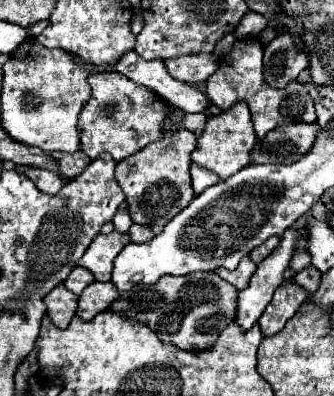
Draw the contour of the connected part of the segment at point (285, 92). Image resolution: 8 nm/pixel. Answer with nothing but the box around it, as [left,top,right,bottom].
[206,39,316,139]

